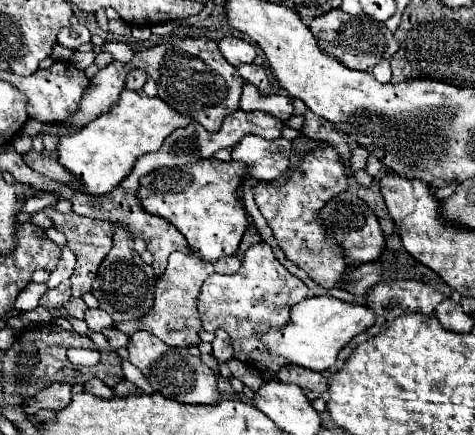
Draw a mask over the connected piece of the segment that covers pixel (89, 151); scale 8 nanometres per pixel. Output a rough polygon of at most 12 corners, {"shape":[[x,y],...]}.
{"shape":[[124,89],[60,135],[60,165],[88,193],[120,185],[190,119]]}

